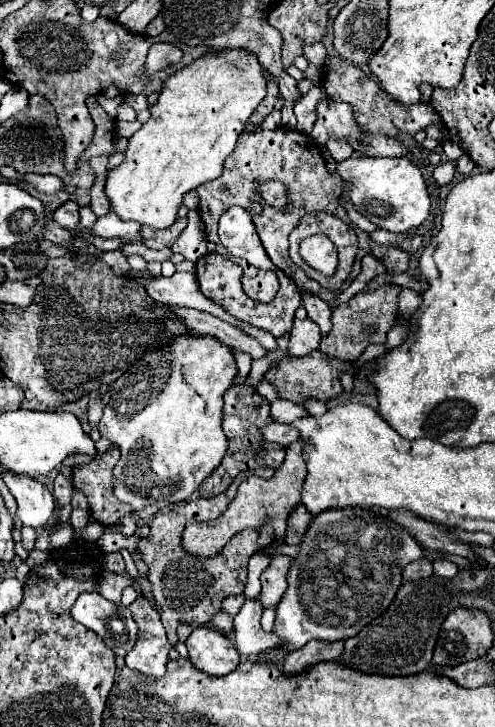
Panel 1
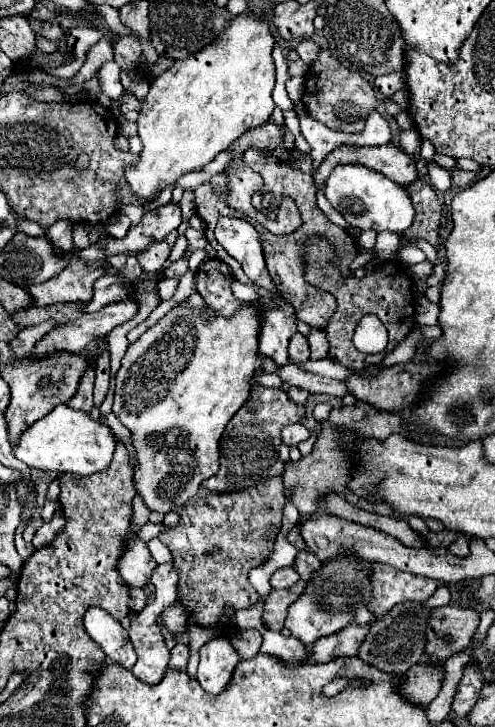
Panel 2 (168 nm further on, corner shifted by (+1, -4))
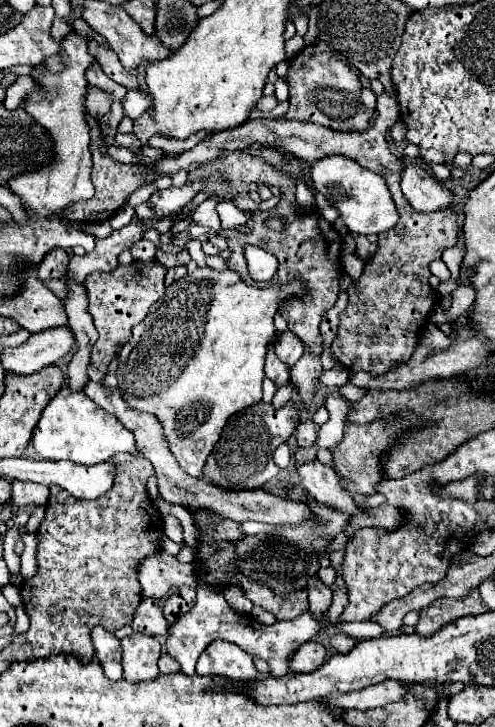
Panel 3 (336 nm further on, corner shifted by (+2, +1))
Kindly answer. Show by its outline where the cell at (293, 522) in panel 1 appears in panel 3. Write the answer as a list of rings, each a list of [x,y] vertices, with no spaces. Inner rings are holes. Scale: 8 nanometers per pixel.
[[[314,577],[312,581],[308,581],[308,599],[312,617],[322,617],[332,605],[332,591],[324,583],[320,583],[318,577]]]

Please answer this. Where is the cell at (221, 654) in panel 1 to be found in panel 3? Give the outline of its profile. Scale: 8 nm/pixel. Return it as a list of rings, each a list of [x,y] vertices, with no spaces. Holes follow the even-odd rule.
[[[214,641],[208,645],[196,663],[196,673],[212,677],[222,675],[232,681],[254,681],[258,677],[252,657],[228,641]]]

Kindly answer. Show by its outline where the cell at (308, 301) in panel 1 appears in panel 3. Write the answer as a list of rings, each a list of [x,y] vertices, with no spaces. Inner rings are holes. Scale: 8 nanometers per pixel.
[[[304,353],[300,361],[290,369],[290,381],[296,387],[302,405],[308,407],[312,403],[320,375],[322,375],[320,357],[312,353]]]

